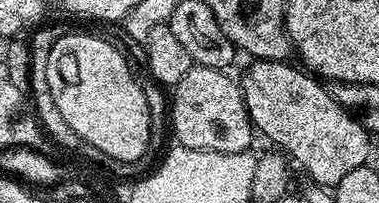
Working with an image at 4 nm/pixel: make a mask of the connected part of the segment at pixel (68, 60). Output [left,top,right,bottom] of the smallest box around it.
[48,31,152,160]

